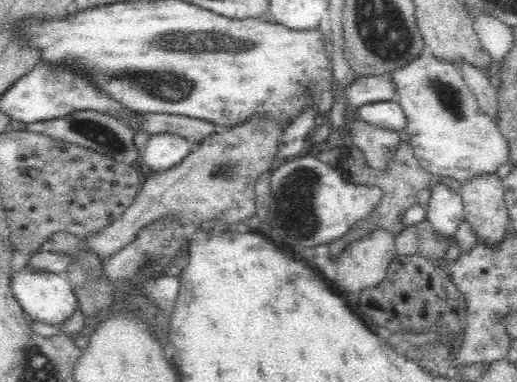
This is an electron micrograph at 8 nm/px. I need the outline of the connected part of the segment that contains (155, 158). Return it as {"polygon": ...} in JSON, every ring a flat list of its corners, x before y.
{"polygon":[[153,134,142,151,140,163,145,170,160,173,179,164,192,147,177,134]]}

